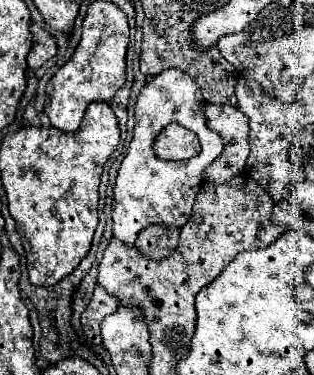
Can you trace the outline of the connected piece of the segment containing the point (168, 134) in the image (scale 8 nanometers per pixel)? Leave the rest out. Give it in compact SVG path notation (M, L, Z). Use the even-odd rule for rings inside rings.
M169 124L159 132L153 150L165 160L187 160L197 154L197 136L179 124Z

